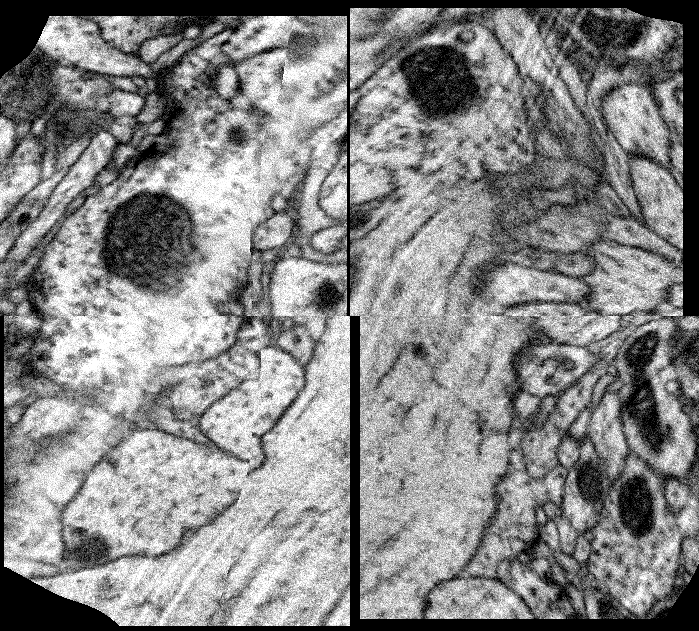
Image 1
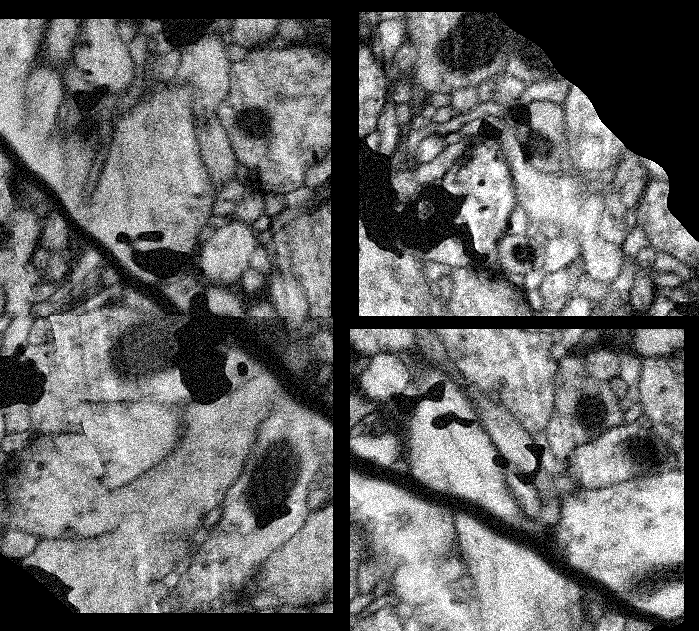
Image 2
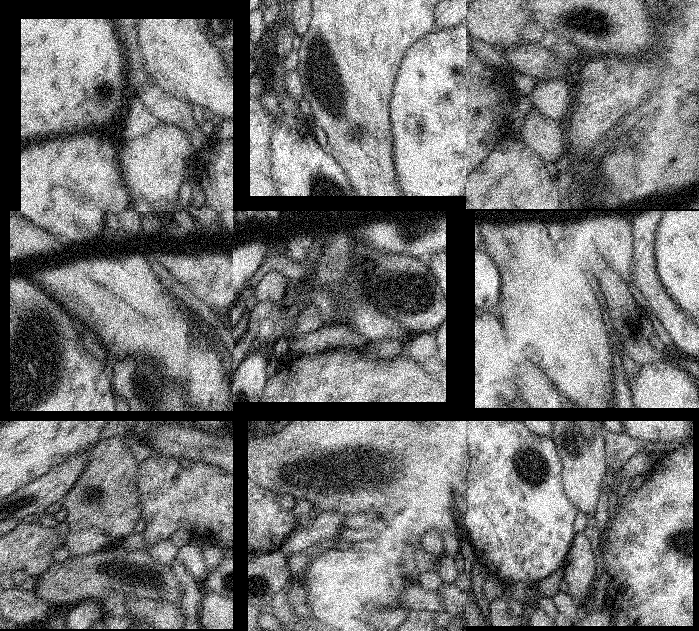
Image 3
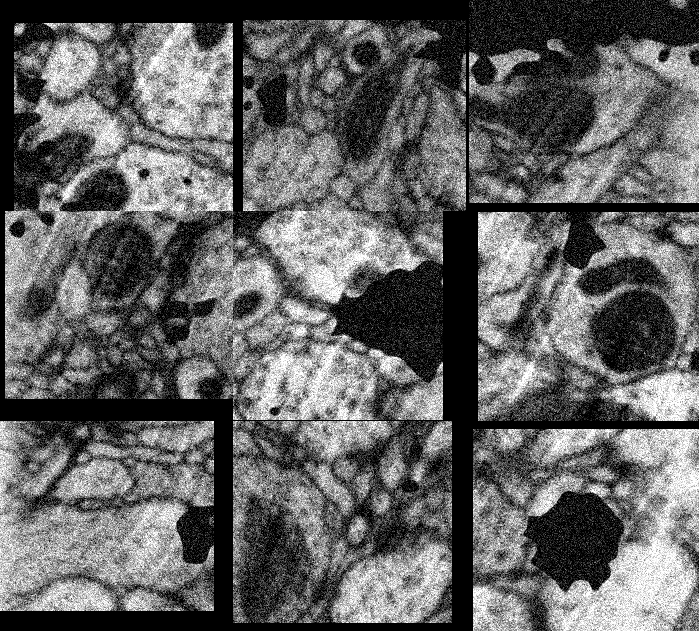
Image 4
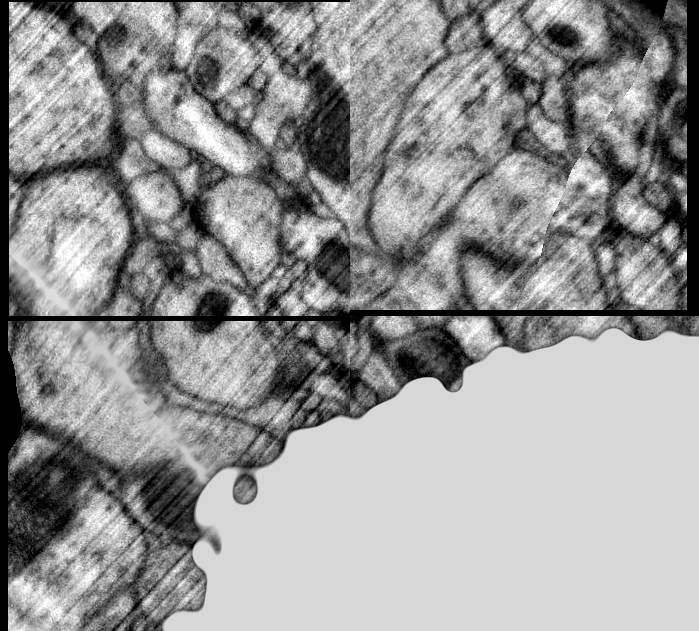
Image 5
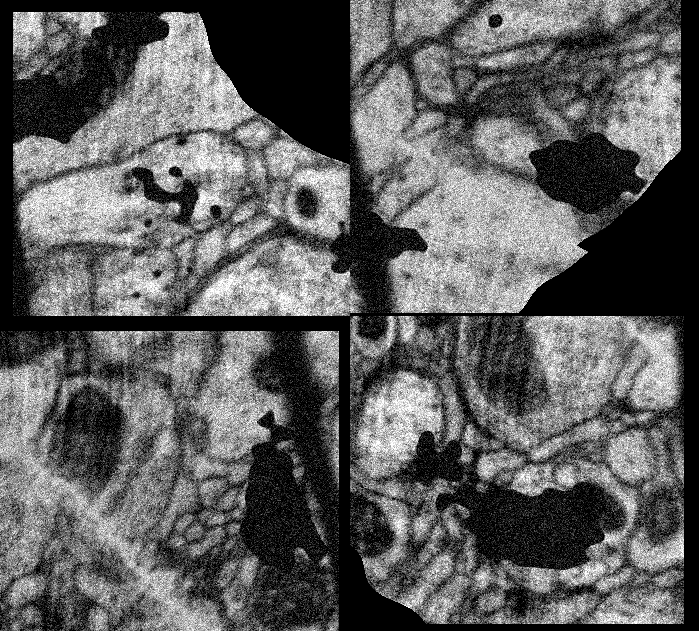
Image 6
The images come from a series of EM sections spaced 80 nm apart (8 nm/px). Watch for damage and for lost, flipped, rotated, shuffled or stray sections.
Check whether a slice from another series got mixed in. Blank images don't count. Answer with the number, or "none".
1

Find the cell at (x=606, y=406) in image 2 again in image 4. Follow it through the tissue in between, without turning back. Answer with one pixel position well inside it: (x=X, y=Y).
(x=283, y=167)

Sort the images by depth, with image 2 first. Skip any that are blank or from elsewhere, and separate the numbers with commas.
2, 3, 5, 6, 4

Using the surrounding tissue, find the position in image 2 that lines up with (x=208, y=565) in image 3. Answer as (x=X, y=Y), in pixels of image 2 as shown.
(x=535, y=280)

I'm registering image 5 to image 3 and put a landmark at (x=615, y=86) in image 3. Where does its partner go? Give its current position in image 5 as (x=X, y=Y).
(x=605, y=97)

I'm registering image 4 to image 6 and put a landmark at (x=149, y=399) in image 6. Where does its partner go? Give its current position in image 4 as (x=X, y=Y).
(x=565, y=317)

